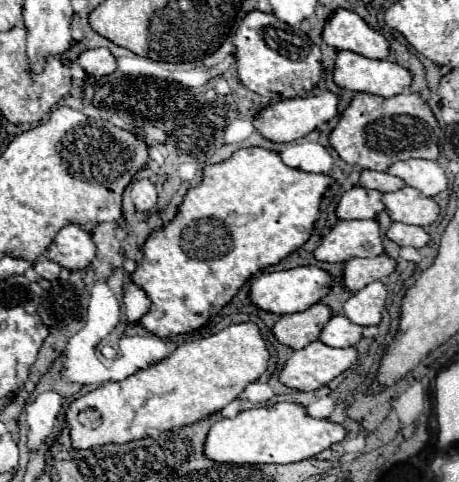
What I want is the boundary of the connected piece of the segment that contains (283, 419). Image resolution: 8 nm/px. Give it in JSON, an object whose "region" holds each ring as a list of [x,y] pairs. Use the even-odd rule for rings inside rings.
{"region":[[[275,403],[269,407],[245,409],[233,419],[217,421],[205,443],[205,455],[221,463],[299,463],[303,459],[315,457],[329,449],[333,443],[343,441],[347,429],[339,423],[327,419],[311,417],[299,403]]]}

